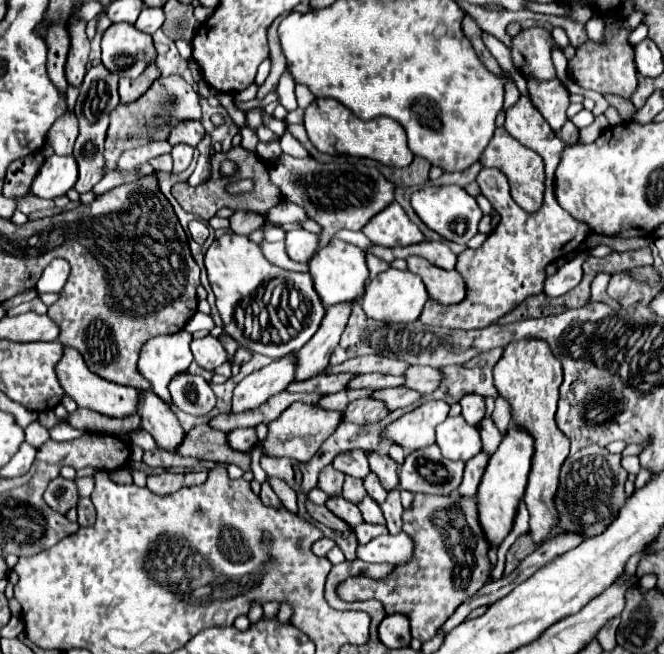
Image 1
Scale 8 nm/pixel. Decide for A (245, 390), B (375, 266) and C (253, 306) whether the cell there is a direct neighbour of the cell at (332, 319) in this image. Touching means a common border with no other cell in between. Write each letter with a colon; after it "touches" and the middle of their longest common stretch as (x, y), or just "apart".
A: touches (294, 366)
B: apart
C: touches (314, 333)

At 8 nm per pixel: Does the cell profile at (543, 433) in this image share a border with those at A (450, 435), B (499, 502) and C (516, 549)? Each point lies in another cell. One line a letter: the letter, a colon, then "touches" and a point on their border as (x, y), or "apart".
A: apart
B: touches (531, 456)
C: touches (532, 538)

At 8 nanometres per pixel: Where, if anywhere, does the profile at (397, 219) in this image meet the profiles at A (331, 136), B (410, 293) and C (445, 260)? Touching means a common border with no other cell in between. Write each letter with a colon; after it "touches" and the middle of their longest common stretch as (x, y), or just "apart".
A: apart
B: apart
C: touches (399, 245)

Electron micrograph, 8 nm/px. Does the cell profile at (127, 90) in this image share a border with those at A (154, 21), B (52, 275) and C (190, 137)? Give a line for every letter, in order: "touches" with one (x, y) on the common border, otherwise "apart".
A: apart
B: apart
C: apart

